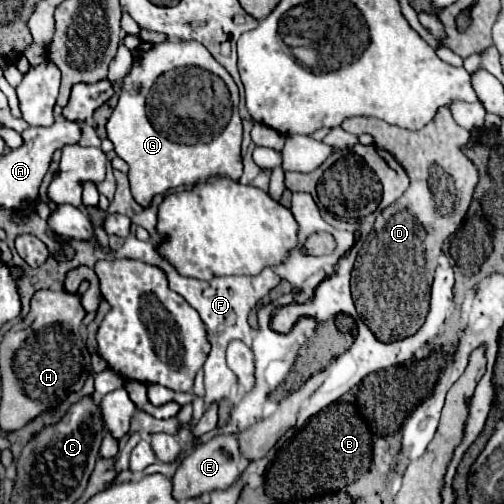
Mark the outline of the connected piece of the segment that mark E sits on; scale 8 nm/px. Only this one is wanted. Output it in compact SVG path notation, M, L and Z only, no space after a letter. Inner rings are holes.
M216 435L214 439L210 439L208 443L202 443L194 449L194 453L190 453L188 457L184 457L178 463L178 469L172 477L172 497L176 501L186 501L186 499L194 499L200 497L202 493L210 493L216 489L228 489L240 475L240 469L244 469L244 459L238 451L238 441L234 435Z

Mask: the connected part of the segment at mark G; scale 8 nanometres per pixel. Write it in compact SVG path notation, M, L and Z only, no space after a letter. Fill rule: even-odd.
M123 35L121 42L130 47L134 57L140 57L132 65L132 73L126 77L124 87L142 87L138 93L122 91L112 117L108 119L106 131L114 143L114 151L128 165L130 191L134 199L146 207L154 195L166 193L178 185L194 185L196 181L206 181L210 175L228 175L238 179L242 175L242 119L238 113L239 89L230 73L210 55L210 51L196 41L180 43L158 43L150 51L140 53L140 39Z

